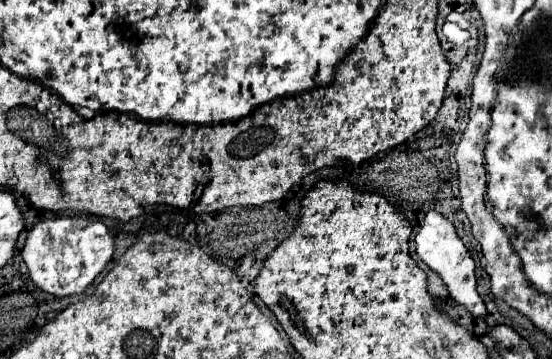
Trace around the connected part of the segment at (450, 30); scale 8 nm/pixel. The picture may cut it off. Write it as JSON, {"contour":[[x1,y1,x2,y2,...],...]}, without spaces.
{"contour":[[445,22,443,30,449,41,457,46,461,46,461,43,465,43,468,39,470,39,470,33,468,30,461,29,455,23]]}

